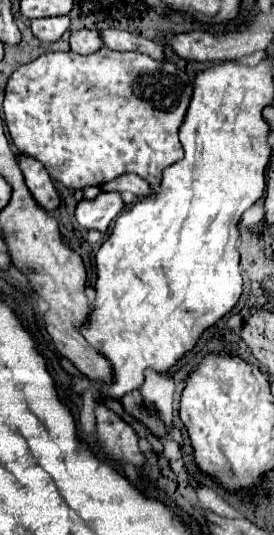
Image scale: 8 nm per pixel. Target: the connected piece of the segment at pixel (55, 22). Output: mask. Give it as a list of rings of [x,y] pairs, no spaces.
[[[52,16],[52,18],[36,18],[32,20],[30,28],[32,34],[42,42],[56,42],[60,40],[70,26],[68,16]]]

